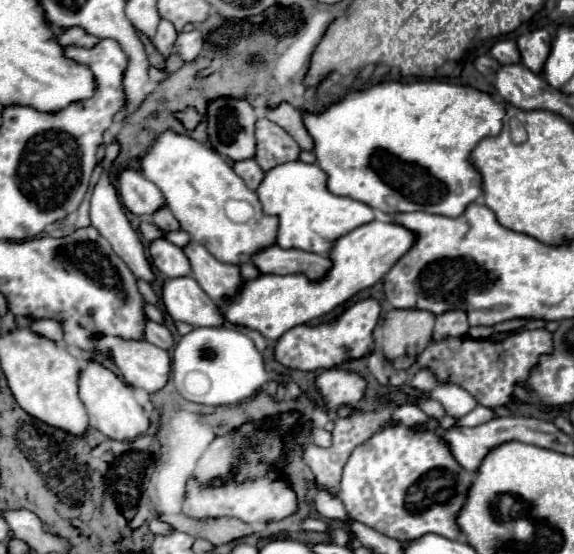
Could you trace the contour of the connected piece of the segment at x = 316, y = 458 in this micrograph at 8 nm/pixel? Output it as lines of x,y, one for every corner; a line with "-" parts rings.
386,405
383,409
361,412
337,419
335,428
332,431
333,444
332,447
328,447
328,449
322,449
322,447
314,445
312,441
306,441
306,445
304,445
304,461
310,465
312,473
316,475
316,479
320,481
320,485
324,485
326,491
330,491
332,495
338,495
340,477
342,477
342,467
346,465
350,453
354,451
354,447
358,447
362,441
366,441
372,433
383,429
383,427
391,421
388,419
390,419
390,411
388,411
388,405

